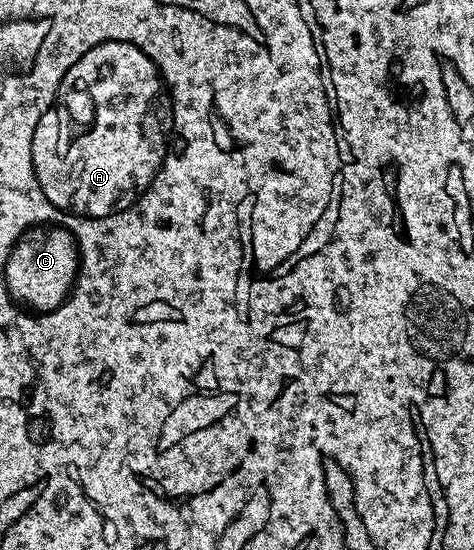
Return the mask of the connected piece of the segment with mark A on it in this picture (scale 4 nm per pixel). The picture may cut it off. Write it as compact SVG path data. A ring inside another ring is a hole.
M108 41L107 43L101 43L100 45L96 45L92 49L88 49L88 53L84 53L84 57L80 57L74 65L70 68L70 70L66 71L66 76L62 79L62 86L58 88L58 96L54 98L54 103L50 108L42 114L40 117L40 121L36 125L36 133L33 135L34 144L32 145L32 161L34 162L34 175L38 179L38 184L40 185L40 189L44 193L44 197L46 198L47 204L51 208L54 207L58 211L71 211L72 214L78 215L77 217L85 217L87 219L103 219L105 215L112 215L115 211L121 211L124 207L131 207L136 200L138 200L139 195L142 194L143 191L149 187L150 182L154 180L154 176L158 174L158 170L162 168L162 160L165 159L166 153L168 150L168 139L166 143L166 131L168 135L168 128L172 123L172 111L169 106L166 107L162 103L154 103L158 99L158 94L164 91L164 83L160 78L160 72L158 67L150 58L145 55L144 52L140 50L139 47L135 43L125 43L124 41Z

